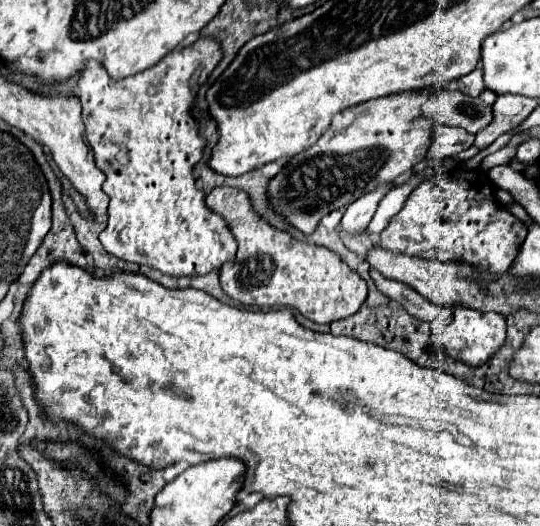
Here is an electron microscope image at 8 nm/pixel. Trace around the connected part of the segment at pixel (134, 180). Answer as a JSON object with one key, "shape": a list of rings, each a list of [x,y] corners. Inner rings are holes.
{"shape":[[[205,38],[185,46],[183,50],[173,50],[149,70],[117,82],[113,82],[97,62],[89,62],[83,70],[77,96],[83,104],[85,134],[95,152],[97,168],[107,176],[103,190],[111,198],[107,228],[99,236],[109,254],[127,262],[145,264],[169,276],[203,276],[219,270],[227,260],[235,260],[237,242],[229,232],[227,222],[219,214],[207,210],[205,194],[195,188],[191,170],[203,154],[205,140],[199,136],[197,122],[191,118],[189,110],[193,106],[197,86],[207,80],[219,60],[221,52],[217,42],[213,38]]]}

